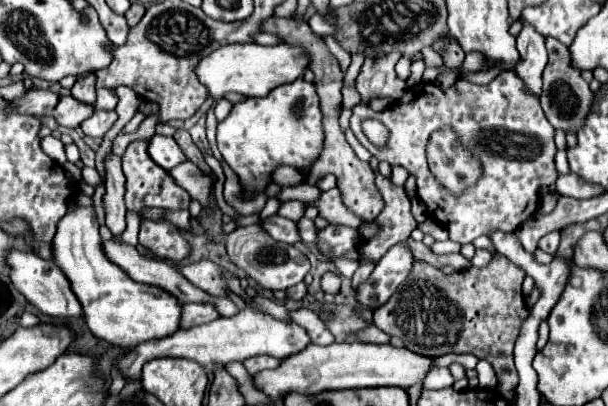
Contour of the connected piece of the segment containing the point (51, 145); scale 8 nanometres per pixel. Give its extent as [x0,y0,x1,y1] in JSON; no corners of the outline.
[41,135,67,165]

